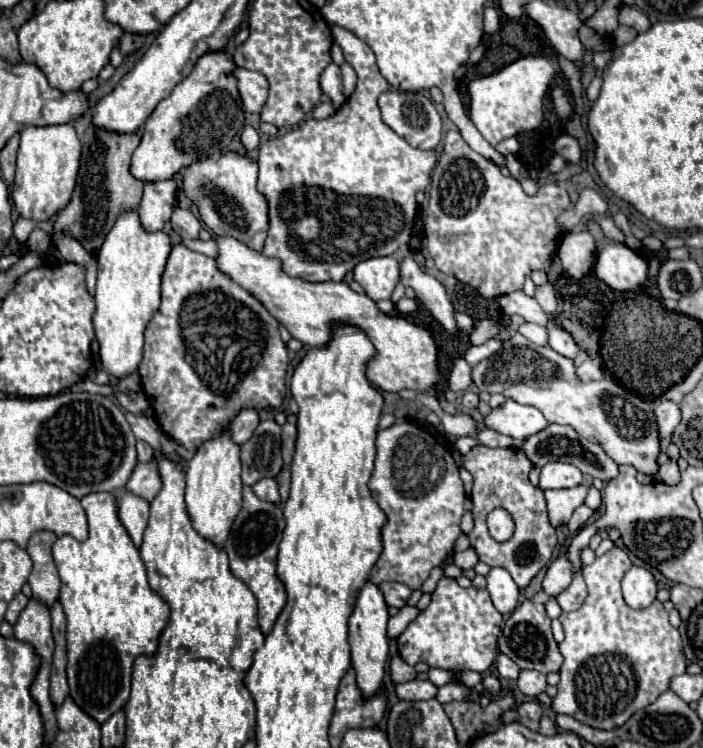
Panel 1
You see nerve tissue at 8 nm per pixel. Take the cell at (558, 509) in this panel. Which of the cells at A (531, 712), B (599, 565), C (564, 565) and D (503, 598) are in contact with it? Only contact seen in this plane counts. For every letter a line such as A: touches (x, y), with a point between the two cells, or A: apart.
A: apart
B: apart
C: apart
D: apart

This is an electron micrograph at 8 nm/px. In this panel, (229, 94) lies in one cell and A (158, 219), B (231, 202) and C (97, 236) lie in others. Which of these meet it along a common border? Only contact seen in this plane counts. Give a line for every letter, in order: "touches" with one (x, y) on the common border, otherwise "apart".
A: touches (158, 180)
B: touches (204, 159)
C: touches (131, 158)

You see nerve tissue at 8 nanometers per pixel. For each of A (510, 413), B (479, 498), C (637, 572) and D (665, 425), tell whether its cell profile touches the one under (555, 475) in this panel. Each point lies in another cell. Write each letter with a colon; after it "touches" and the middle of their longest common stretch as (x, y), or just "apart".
A: apart
B: touches (538, 487)
C: apart
D: apart

